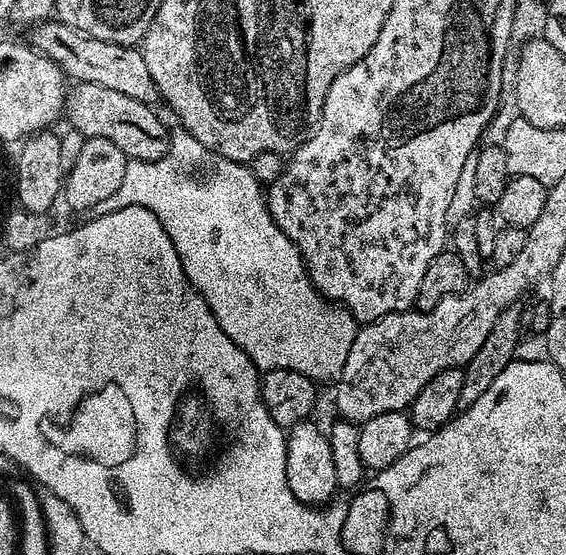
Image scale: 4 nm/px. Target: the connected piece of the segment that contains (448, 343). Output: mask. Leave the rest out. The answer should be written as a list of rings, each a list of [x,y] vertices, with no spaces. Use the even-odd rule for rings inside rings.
[[[497,268],[491,271],[492,274],[483,275],[468,291],[461,293],[459,296],[444,296],[441,297],[436,303],[438,303],[434,312],[418,312],[419,310],[407,310],[404,312],[393,312],[391,316],[386,316],[382,320],[376,320],[373,324],[367,324],[359,327],[354,334],[354,341],[352,346],[348,350],[348,358],[344,362],[340,373],[340,379],[338,384],[338,408],[343,417],[351,422],[361,422],[368,418],[376,418],[376,414],[384,414],[385,412],[400,412],[409,409],[410,404],[416,398],[416,394],[420,394],[420,390],[424,390],[424,386],[430,381],[431,378],[440,374],[442,371],[448,368],[463,367],[468,364],[470,360],[475,356],[476,352],[480,350],[480,346],[484,344],[484,340],[488,338],[489,331],[492,330],[496,324],[496,318],[504,309],[511,307],[524,292],[527,290],[528,283],[522,279],[522,274],[512,274],[506,268]]]

